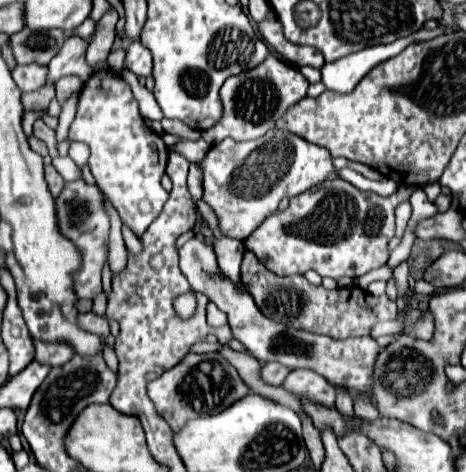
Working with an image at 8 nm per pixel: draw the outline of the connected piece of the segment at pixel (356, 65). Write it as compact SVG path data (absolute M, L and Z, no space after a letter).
M440 26L438 30L426 30L422 28L422 32L416 32L404 40L396 40L392 44L380 44L380 46L372 46L372 48L364 48L356 54L344 56L336 62L326 62L322 66L322 84L328 90L334 92L352 92L354 86L380 62L396 56L402 52L402 48L406 48L412 42L420 42L420 40L432 40L436 36L440 36L444 32L444 28Z

